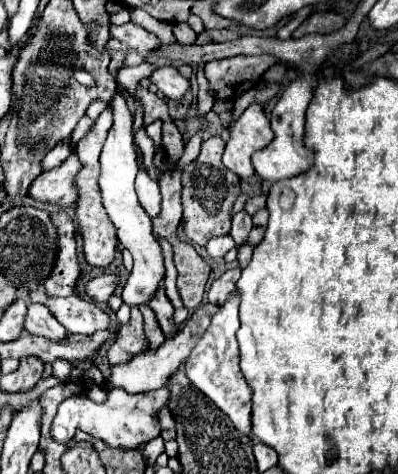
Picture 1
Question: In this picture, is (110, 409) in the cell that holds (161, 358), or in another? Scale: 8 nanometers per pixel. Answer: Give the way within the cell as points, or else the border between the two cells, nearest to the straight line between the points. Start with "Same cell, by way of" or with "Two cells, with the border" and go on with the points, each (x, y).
Two cells, with the border (118, 387), (121, 387), (127, 394), (147, 393), (153, 390), (158, 390), (159, 388), (166, 387)

